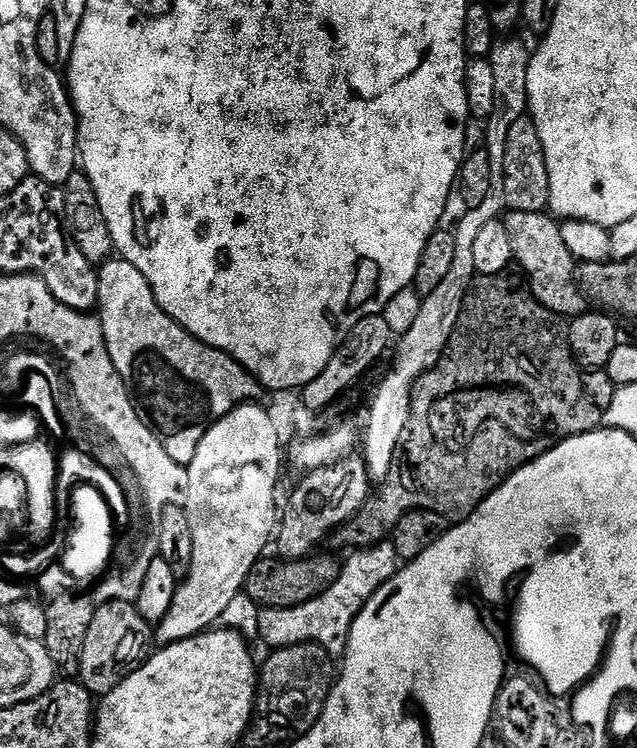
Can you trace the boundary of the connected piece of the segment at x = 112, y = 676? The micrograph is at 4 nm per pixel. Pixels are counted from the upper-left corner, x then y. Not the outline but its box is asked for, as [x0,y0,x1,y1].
[79,600,150,697]

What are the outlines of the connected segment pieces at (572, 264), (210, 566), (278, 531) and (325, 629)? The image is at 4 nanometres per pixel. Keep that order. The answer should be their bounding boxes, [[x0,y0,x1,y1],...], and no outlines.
[[503,211,590,318],[154,402,282,645],[274,454,370,562],[258,540,400,660]]

